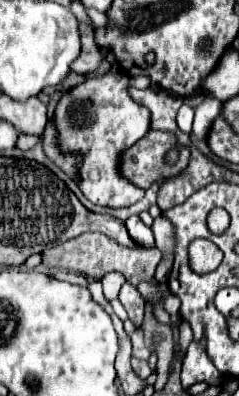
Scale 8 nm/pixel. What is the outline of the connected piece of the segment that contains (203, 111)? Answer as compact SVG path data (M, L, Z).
M208 94L206 100L200 106L196 106L196 118L194 118L192 134L194 136L206 136L206 140L208 140L208 132L210 132L214 120L220 116L220 112L222 112L222 102Z

